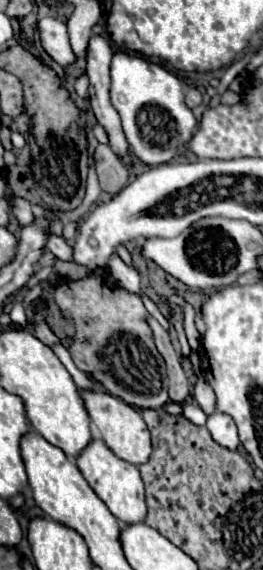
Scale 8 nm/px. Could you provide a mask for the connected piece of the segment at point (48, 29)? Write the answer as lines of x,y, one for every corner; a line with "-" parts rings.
42,18
36,22
38,34
40,34
40,44
42,48
50,54
50,58
56,64
70,64
75,61
75,55
72,54
70,42
68,42
68,30
66,24
56,20
56,18

